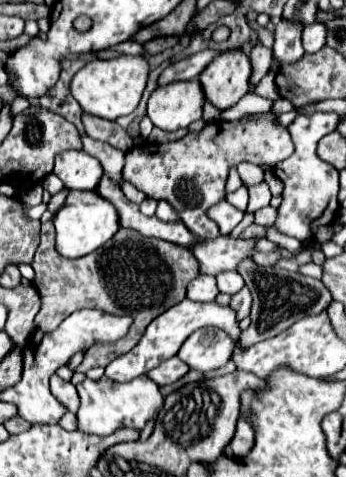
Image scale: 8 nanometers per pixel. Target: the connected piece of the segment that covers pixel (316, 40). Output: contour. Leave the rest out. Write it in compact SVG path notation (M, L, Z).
M309 24L303 30L303 48L307 54L313 54L325 46L325 24Z

